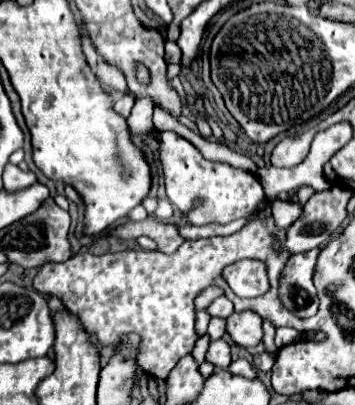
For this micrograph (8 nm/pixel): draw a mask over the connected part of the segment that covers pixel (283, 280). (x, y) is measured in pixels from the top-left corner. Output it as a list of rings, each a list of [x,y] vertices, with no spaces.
[[[320,249],[290,255],[280,277],[280,301],[298,317],[312,317],[318,311],[318,297],[312,285],[312,271]]]

